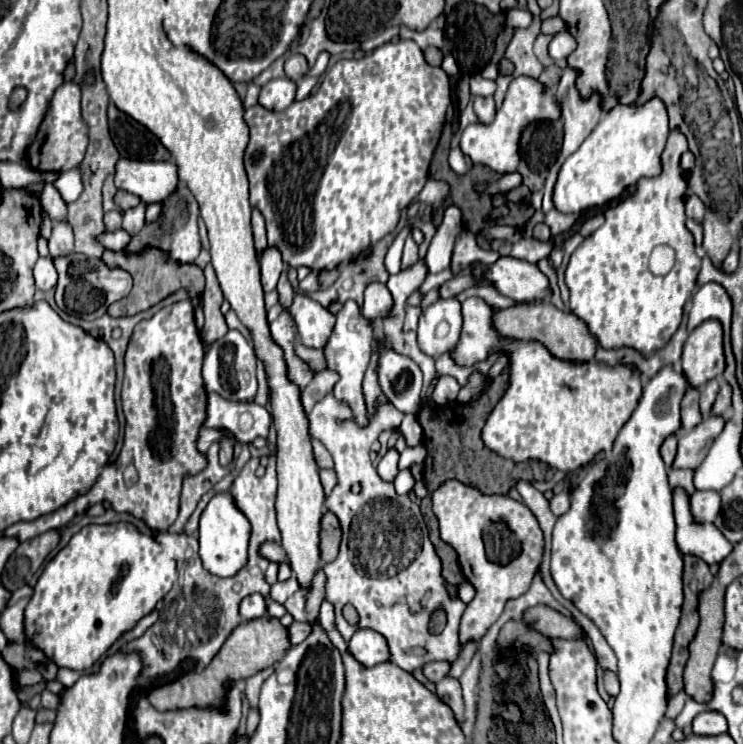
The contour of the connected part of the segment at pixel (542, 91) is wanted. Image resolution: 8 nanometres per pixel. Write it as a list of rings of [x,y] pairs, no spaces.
[[[513,78],[513,82],[509,84],[509,90],[513,90],[513,96],[507,96],[507,102],[501,106],[501,110],[497,112],[493,124],[469,124],[463,134],[461,134],[461,152],[467,154],[475,164],[485,164],[491,170],[499,172],[499,174],[507,174],[513,172],[517,168],[519,162],[519,152],[517,152],[517,142],[521,136],[521,130],[533,122],[533,120],[555,120],[559,118],[559,106],[551,94],[549,88],[545,88],[539,80],[533,78]]]

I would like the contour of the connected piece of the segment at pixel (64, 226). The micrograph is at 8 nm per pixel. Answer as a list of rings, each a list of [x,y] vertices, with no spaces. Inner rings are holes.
[[[55,222],[53,224],[53,234],[49,238],[49,252],[51,258],[59,258],[59,256],[69,256],[73,252],[73,232],[71,226],[67,222]]]

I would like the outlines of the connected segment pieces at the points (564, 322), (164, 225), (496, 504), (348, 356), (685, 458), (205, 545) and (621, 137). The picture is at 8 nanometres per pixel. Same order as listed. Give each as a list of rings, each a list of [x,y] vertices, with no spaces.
[[[529,302],[505,310],[495,310],[493,322],[499,334],[513,340],[541,342],[559,360],[567,360],[575,364],[585,364],[595,360],[597,348],[595,348],[595,338],[589,334],[589,328],[577,316],[555,308],[551,302]]]
[[[181,186],[173,196],[169,196],[163,202],[161,218],[155,224],[145,226],[145,246],[157,246],[161,250],[167,250],[169,256],[177,262],[193,262],[201,250],[197,218],[199,218],[197,200],[187,186]]]
[[[459,480],[443,482],[431,494],[431,500],[433,500],[433,514],[439,520],[441,538],[455,548],[463,576],[475,586],[475,598],[467,604],[467,610],[461,618],[461,642],[465,644],[467,640],[481,640],[481,636],[489,630],[489,626],[501,616],[505,602],[519,598],[529,590],[531,580],[539,572],[539,564],[543,558],[543,530],[539,528],[539,522],[531,512],[531,508],[525,506],[523,502],[499,494],[491,496],[481,494],[477,488],[465,486]]]
[[[347,300],[343,304],[343,310],[337,314],[337,324],[335,324],[335,330],[333,330],[327,346],[325,346],[325,356],[327,356],[329,368],[333,368],[333,370],[337,370],[341,374],[341,380],[335,384],[333,394],[335,394],[335,398],[345,400],[351,406],[359,426],[367,424],[367,410],[365,410],[365,402],[363,402],[361,384],[363,384],[363,376],[365,376],[365,370],[367,370],[369,360],[371,360],[373,342],[375,340],[373,340],[371,322],[361,314],[361,310],[359,310],[355,300]]]
[[[705,418],[701,424],[697,424],[689,432],[681,432],[679,444],[677,444],[677,454],[673,460],[673,468],[693,468],[701,458],[705,458],[705,450],[713,444],[713,438],[721,432],[723,418]]]
[[[229,492],[215,494],[199,518],[199,556],[203,560],[203,566],[211,574],[217,574],[223,578],[237,574],[237,570],[245,566],[249,530],[251,530],[251,524],[247,516],[235,506],[235,498]]]
[[[653,98],[643,106],[617,104],[611,112],[601,116],[589,138],[561,166],[553,188],[555,208],[563,214],[579,214],[617,198],[627,186],[635,184],[643,176],[657,176],[661,172],[659,156],[665,148],[667,136],[667,114],[659,98]]]

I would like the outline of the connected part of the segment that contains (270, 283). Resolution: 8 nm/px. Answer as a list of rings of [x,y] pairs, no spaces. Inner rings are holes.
[[[267,246],[261,254],[259,254],[259,262],[261,262],[261,284],[265,292],[275,290],[275,284],[283,272],[283,258],[281,252],[275,246]]]

